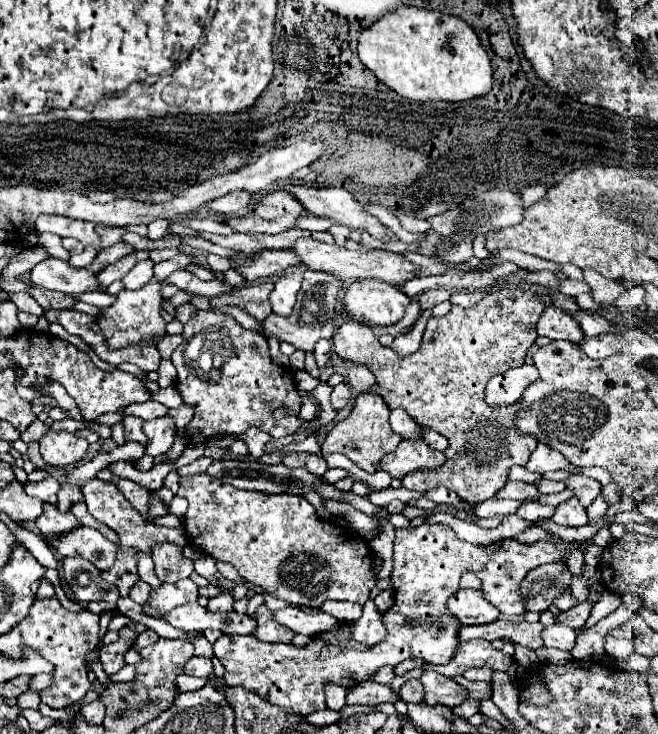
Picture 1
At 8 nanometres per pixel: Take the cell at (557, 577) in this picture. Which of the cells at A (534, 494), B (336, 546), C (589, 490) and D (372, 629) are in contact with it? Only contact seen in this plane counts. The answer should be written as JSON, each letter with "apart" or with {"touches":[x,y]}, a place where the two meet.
{"A":"apart","B":"apart","C":"apart","D":"apart"}

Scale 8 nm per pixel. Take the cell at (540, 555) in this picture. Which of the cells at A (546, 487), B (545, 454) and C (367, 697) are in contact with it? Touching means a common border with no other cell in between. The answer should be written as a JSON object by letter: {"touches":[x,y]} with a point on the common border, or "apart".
{"A":"apart","B":"apart","C":{"touches":[359,683]}}

